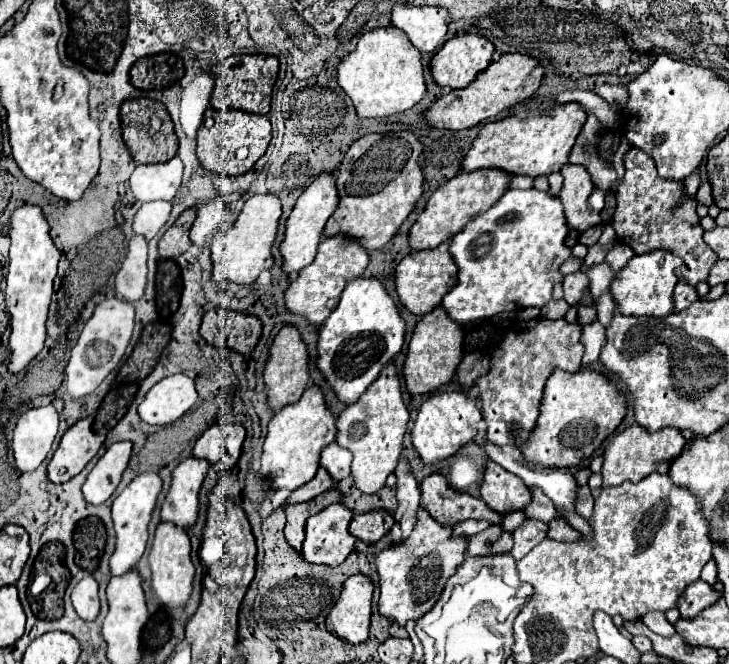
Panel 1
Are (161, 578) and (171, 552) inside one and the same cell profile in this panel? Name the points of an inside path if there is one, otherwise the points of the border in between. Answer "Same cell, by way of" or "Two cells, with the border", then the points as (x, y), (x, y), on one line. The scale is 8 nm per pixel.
Same cell, by way of (163, 563)

